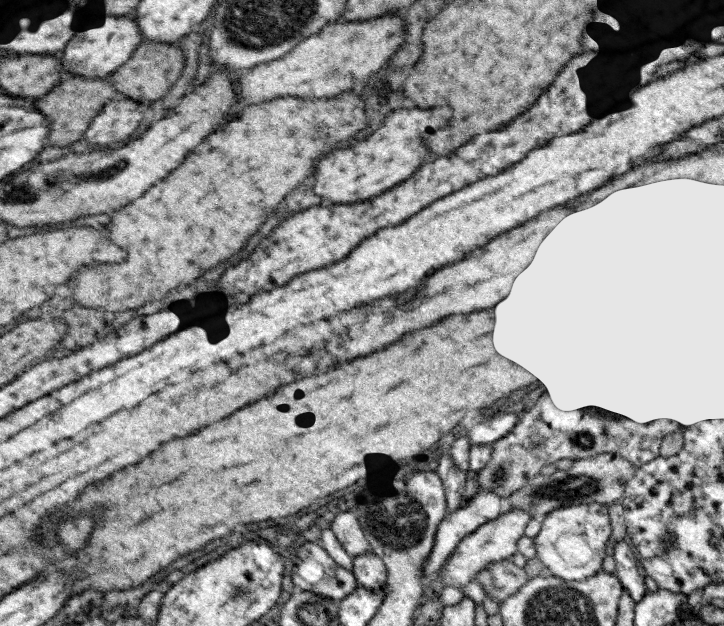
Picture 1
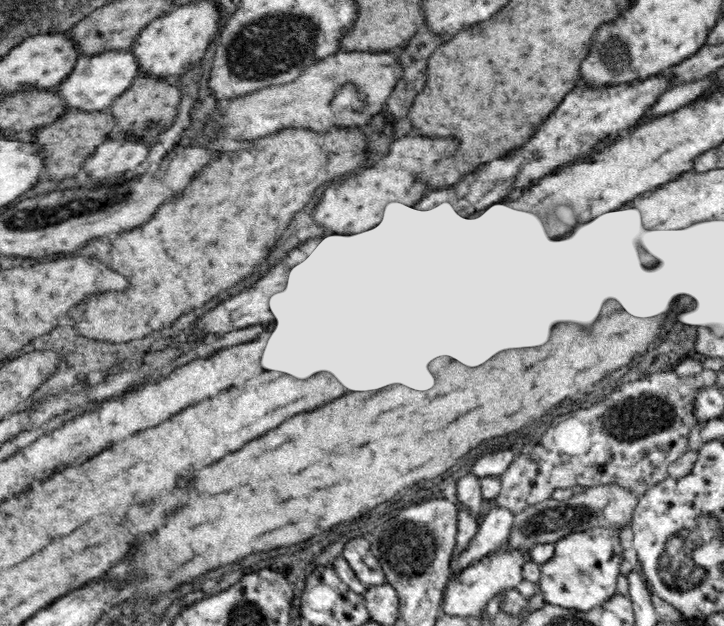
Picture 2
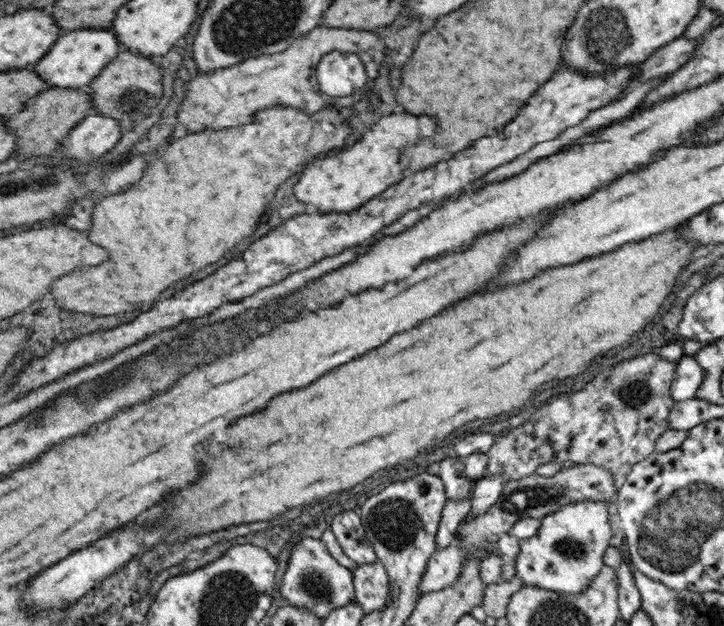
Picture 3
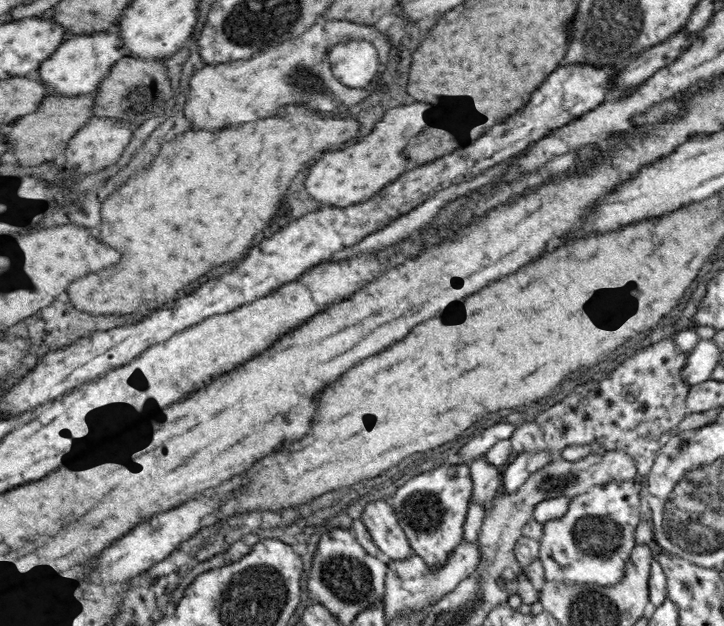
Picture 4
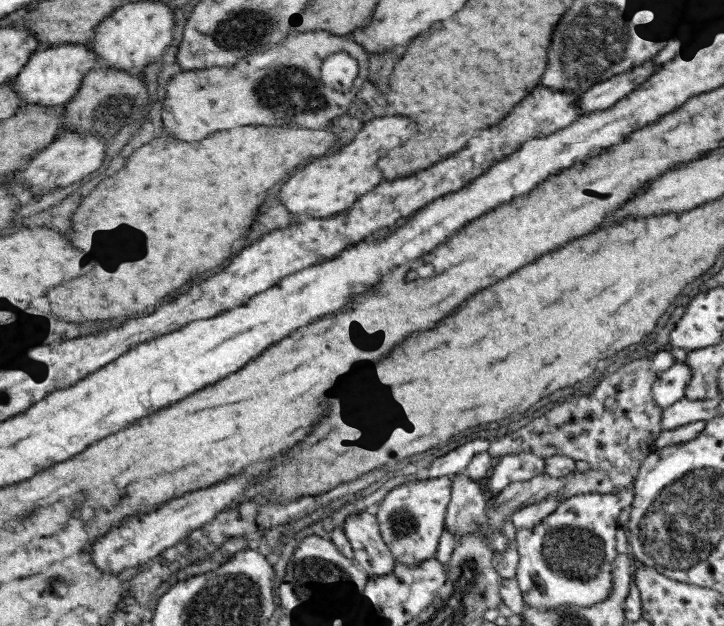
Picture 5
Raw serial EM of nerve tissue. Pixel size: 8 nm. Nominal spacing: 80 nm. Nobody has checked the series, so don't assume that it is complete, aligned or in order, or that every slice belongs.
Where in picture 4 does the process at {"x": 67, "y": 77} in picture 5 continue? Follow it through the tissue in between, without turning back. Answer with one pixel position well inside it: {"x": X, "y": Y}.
{"x": 75, "y": 69}

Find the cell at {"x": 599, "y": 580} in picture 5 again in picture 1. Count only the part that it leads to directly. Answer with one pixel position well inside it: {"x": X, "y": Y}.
{"x": 571, "y": 542}

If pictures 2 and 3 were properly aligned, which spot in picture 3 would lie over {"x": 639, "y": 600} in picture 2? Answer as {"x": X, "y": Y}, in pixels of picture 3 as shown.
{"x": 623, "y": 577}

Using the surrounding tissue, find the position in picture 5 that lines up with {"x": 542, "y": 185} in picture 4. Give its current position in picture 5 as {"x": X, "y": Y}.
{"x": 525, "y": 198}

